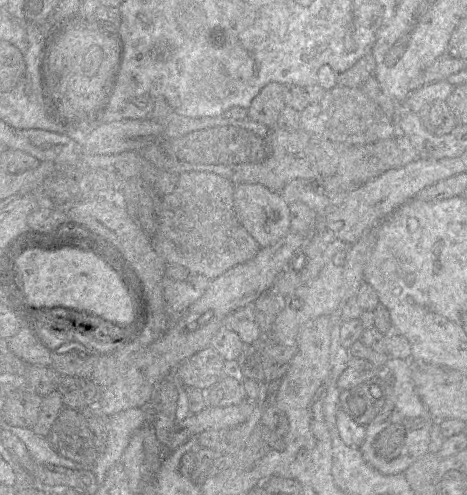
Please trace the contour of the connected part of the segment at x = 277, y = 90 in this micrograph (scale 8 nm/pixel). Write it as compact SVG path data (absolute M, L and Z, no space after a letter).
M270 82L252 100L248 117L267 126L277 126L278 118L285 107L284 85Z

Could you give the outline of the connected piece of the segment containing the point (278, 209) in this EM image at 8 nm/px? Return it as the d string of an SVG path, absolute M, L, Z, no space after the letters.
M238 184L234 191L234 208L239 222L245 230L256 240L260 247L267 247L290 232L289 204L280 193L272 192L261 184Z

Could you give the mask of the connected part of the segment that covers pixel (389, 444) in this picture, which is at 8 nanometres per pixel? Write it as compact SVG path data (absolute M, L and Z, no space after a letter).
M390 357L377 369L377 375L384 383L385 403L375 418L365 426L365 439L359 449L365 461L375 470L386 475L400 474L428 452L430 430L435 420L416 392L412 380L412 360Z

